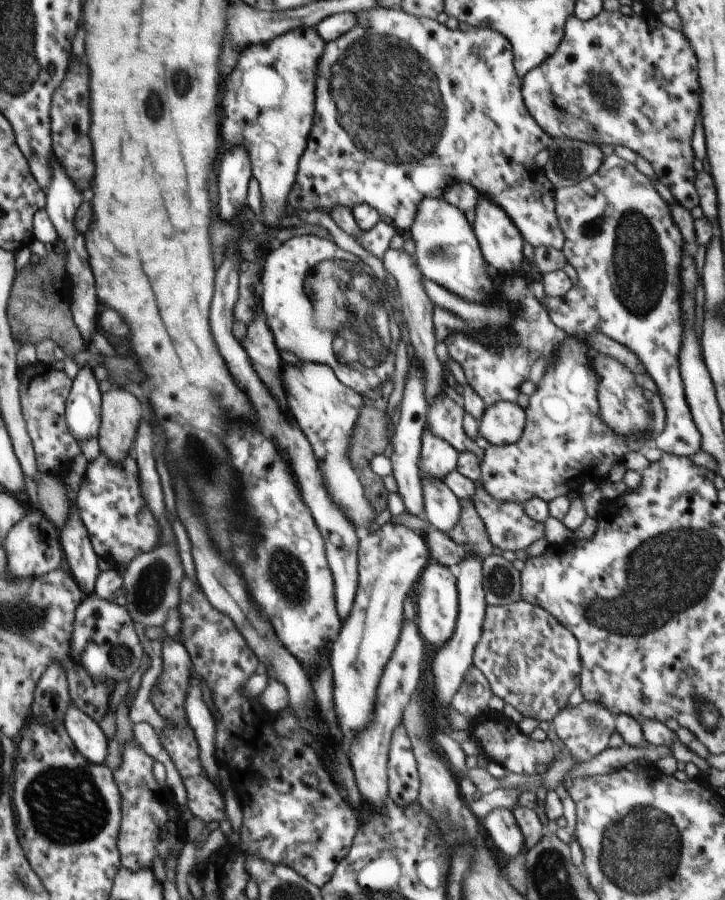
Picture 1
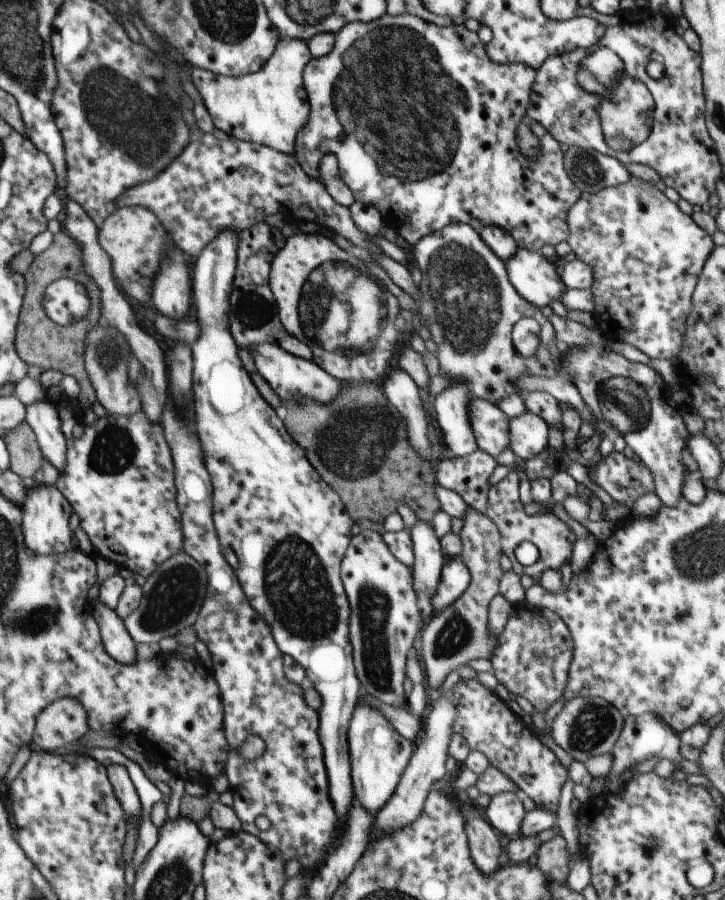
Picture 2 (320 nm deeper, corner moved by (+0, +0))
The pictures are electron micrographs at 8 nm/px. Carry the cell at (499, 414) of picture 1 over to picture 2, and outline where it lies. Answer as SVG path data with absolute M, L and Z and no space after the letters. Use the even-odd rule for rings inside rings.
M526 413L509 422L510 448L523 461L533 459L548 447L549 426L537 414Z

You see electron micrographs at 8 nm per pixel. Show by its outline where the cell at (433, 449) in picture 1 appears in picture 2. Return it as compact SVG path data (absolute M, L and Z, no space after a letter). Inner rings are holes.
M449 224L441 231L421 238L414 246L414 256L422 274L421 301L417 304L420 316L426 320L431 339L437 346L435 357L440 364L439 374L454 381L432 399L433 409L448 450L463 457L479 449L469 415L471 402L484 399L497 406L506 396L517 392L513 383L522 375L538 375L546 379L559 376L561 355L565 354L568 345L557 339L553 324L544 317L542 310L520 296L510 282L505 262L490 250L479 232L469 224ZM524 317L535 318L541 326L542 342L531 358L520 356L512 344L512 327Z

